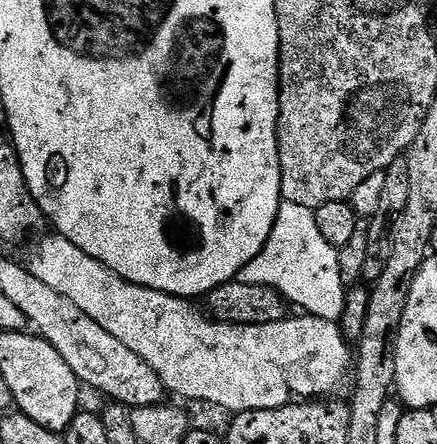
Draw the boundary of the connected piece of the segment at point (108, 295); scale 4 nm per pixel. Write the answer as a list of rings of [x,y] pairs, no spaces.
[[[49,235],[30,253],[30,261],[28,267],[32,271],[32,275],[36,275],[36,279],[41,279],[43,283],[48,283],[48,287],[52,287],[52,291],[65,295],[67,299],[72,299],[72,303],[76,303],[76,307],[80,307],[80,311],[84,311],[84,315],[88,315],[88,319],[96,319],[96,323],[100,323],[100,327],[104,327],[104,331],[108,331],[108,335],[120,339],[120,343],[124,343],[124,347],[128,347],[132,351],[136,351],[136,355],[140,355],[140,359],[144,359],[144,363],[148,363],[148,367],[152,367],[152,371],[156,371],[156,375],[162,380],[162,385],[166,388],[167,394],[178,397],[187,397],[190,401],[207,401],[210,405],[215,405],[218,409],[227,409],[230,415],[247,413],[248,411],[264,411],[265,409],[275,409],[276,407],[284,407],[291,404],[295,399],[326,399],[334,393],[342,384],[347,384],[348,378],[352,373],[352,349],[348,344],[345,335],[342,333],[342,326],[337,321],[329,321],[328,319],[320,319],[309,315],[298,315],[302,317],[287,316],[285,320],[274,323],[264,323],[263,325],[230,325],[224,322],[215,321],[213,317],[207,315],[201,308],[198,309],[197,304],[191,303],[184,297],[173,297],[164,291],[156,291],[148,287],[140,287],[131,281],[125,281],[120,275],[116,275],[116,271],[112,271],[108,267],[104,267],[104,263],[100,263],[96,259],[92,259],[92,255],[84,255],[84,251],[80,251],[80,247],[76,247],[76,243],[72,243],[68,239],[57,235]]]

